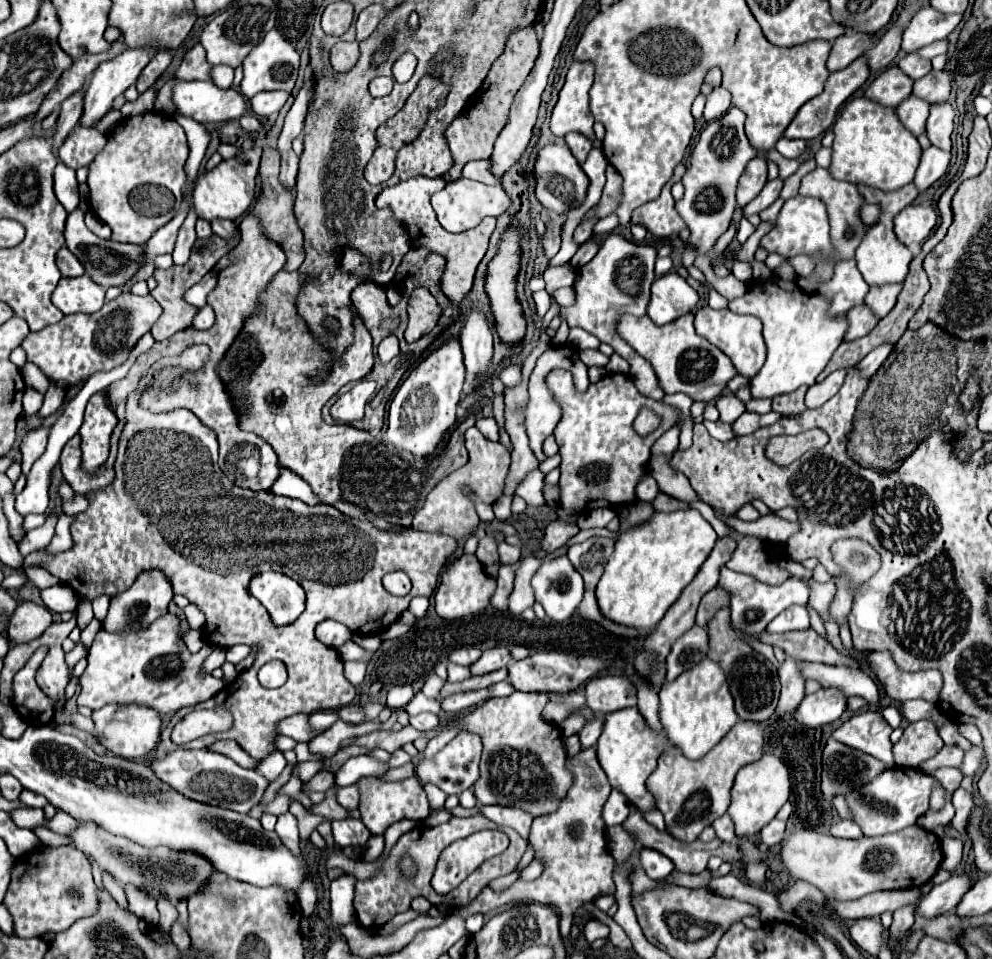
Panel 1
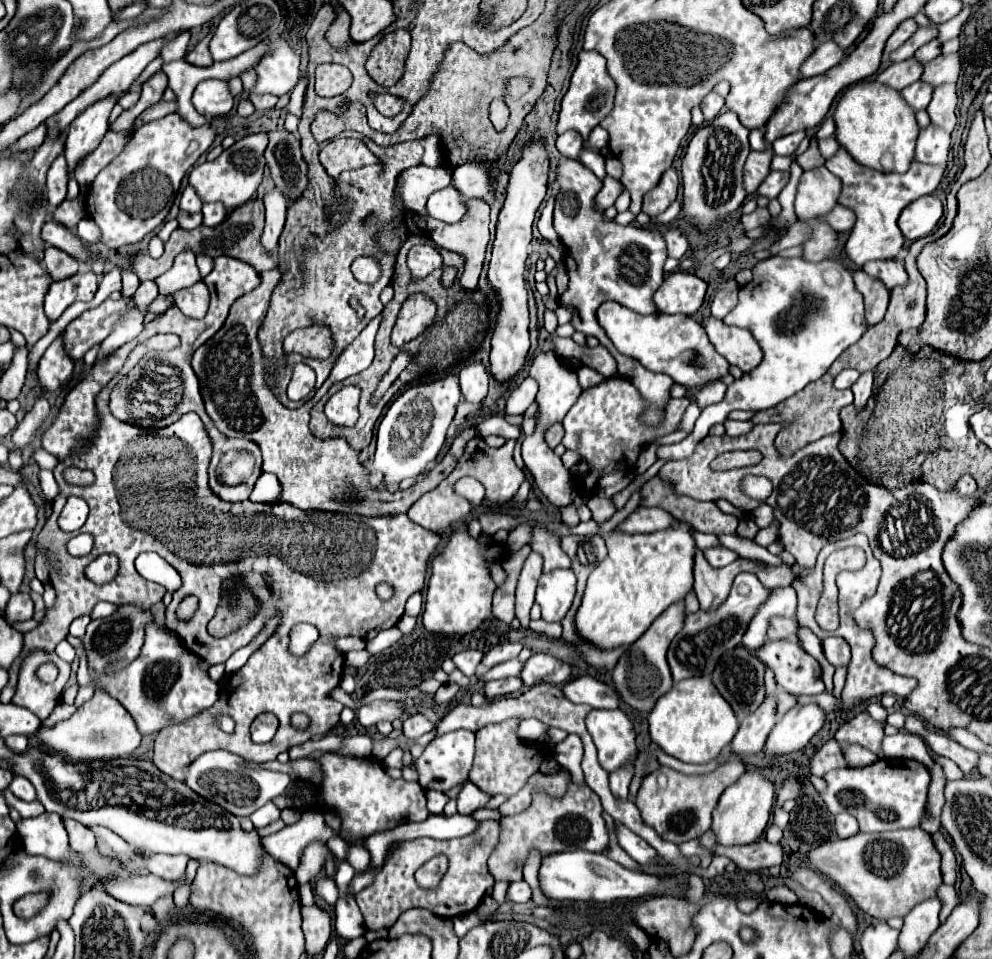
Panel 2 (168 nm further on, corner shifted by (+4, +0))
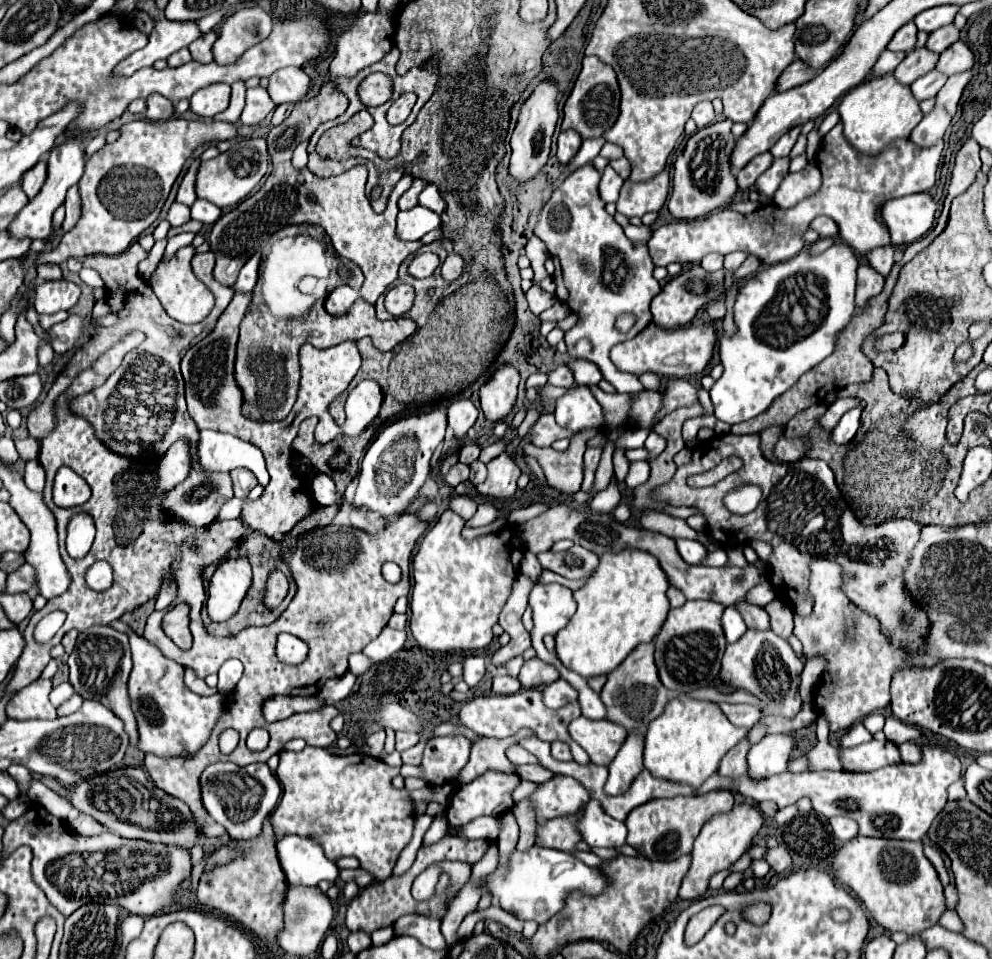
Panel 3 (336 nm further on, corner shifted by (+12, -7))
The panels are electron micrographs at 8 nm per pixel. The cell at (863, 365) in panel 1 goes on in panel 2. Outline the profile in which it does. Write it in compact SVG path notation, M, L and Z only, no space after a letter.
M865 372L859 376L859 380L853 384L853 394L855 394L855 400L853 400L853 406L857 410L863 410L869 396L871 396L871 390L873 390L873 372Z

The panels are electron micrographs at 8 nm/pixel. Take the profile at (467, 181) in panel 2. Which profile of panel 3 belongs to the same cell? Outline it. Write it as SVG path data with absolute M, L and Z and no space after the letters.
M429 183L429 187L425 187L425 191L421 193L421 205L437 213L445 211L445 199L441 197L441 191L435 183Z

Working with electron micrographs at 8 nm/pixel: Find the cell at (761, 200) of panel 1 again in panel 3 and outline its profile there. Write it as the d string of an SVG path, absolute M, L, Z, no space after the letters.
M785 157L785 159L775 159L773 165L757 179L755 189L757 189L759 193L767 195L767 197L773 197L787 173L789 173L789 159L787 159L787 157Z

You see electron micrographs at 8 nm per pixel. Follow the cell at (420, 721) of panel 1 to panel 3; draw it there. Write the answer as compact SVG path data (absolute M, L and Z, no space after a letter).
M397 731L397 745L395 745L395 749L401 753L401 751L405 751L405 749L417 745L419 739L421 739L421 737L419 737L417 733L411 733L411 731Z

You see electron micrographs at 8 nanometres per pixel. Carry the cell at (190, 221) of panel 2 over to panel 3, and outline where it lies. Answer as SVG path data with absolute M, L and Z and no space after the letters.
M173 203L171 209L169 209L169 215L167 215L167 221L171 223L171 227L181 227L189 221L189 207L181 205L181 203Z

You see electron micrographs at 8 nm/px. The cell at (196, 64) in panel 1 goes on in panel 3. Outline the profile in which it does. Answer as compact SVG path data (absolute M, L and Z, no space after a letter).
M209 31L209 33L201 35L199 39L195 39L189 45L189 51L193 55L193 61L197 61L197 63L209 63L209 61L213 61L211 47L213 47L215 39L217 39L217 33L213 33L213 31Z

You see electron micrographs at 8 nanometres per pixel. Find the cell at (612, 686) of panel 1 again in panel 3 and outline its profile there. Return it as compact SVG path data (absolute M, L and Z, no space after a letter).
M557 679L555 683L551 683L543 689L543 701L551 709L561 709L567 703L577 701L577 697L579 697L577 689L573 689L565 679Z

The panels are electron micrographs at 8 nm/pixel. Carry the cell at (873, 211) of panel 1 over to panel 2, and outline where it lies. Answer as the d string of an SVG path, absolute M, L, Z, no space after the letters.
M837 206L833 208L833 212L829 212L829 216L817 216L817 218L833 226L835 232L849 232L855 226L855 214L845 206Z

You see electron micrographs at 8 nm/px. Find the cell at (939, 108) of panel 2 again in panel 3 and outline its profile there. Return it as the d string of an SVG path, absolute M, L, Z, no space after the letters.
M971 71L965 73L957 73L953 77L947 79L947 83L941 87L941 91L935 97L935 105L943 107L949 115L955 115L957 111L957 103L961 99L961 93L965 89L965 85L971 81Z

